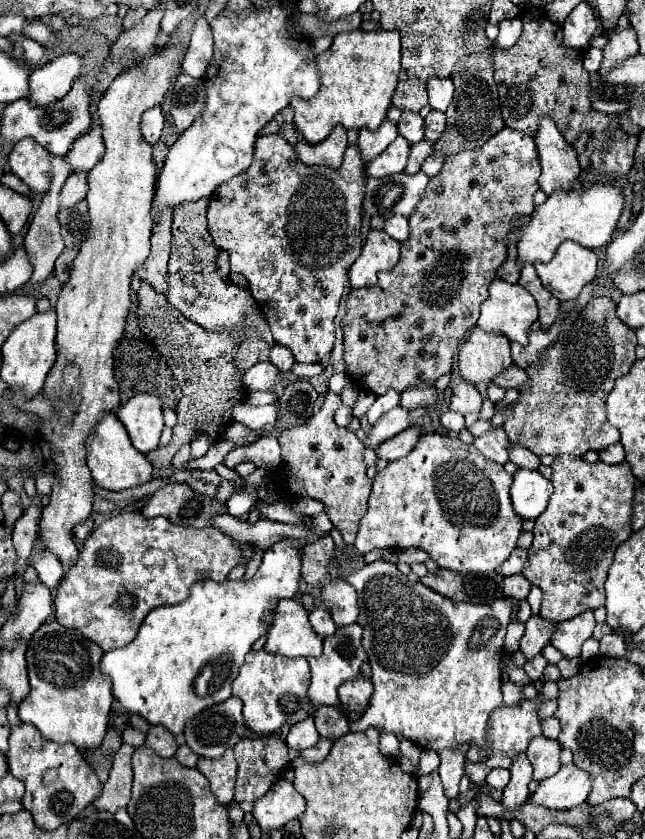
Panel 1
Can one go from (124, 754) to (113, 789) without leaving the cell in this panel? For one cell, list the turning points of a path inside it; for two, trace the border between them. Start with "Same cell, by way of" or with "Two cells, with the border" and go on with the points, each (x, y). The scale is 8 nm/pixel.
Same cell, by way of (120, 772)

